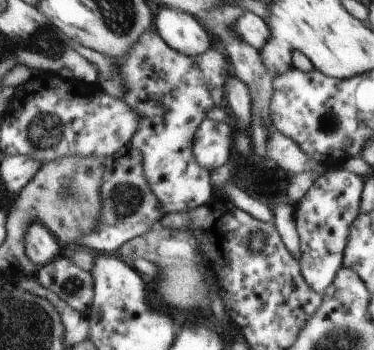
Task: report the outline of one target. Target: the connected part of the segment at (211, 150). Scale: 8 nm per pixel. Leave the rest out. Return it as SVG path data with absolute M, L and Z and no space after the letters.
M204 118L194 133L192 143L192 153L202 167L214 171L232 159L233 129L224 121Z

